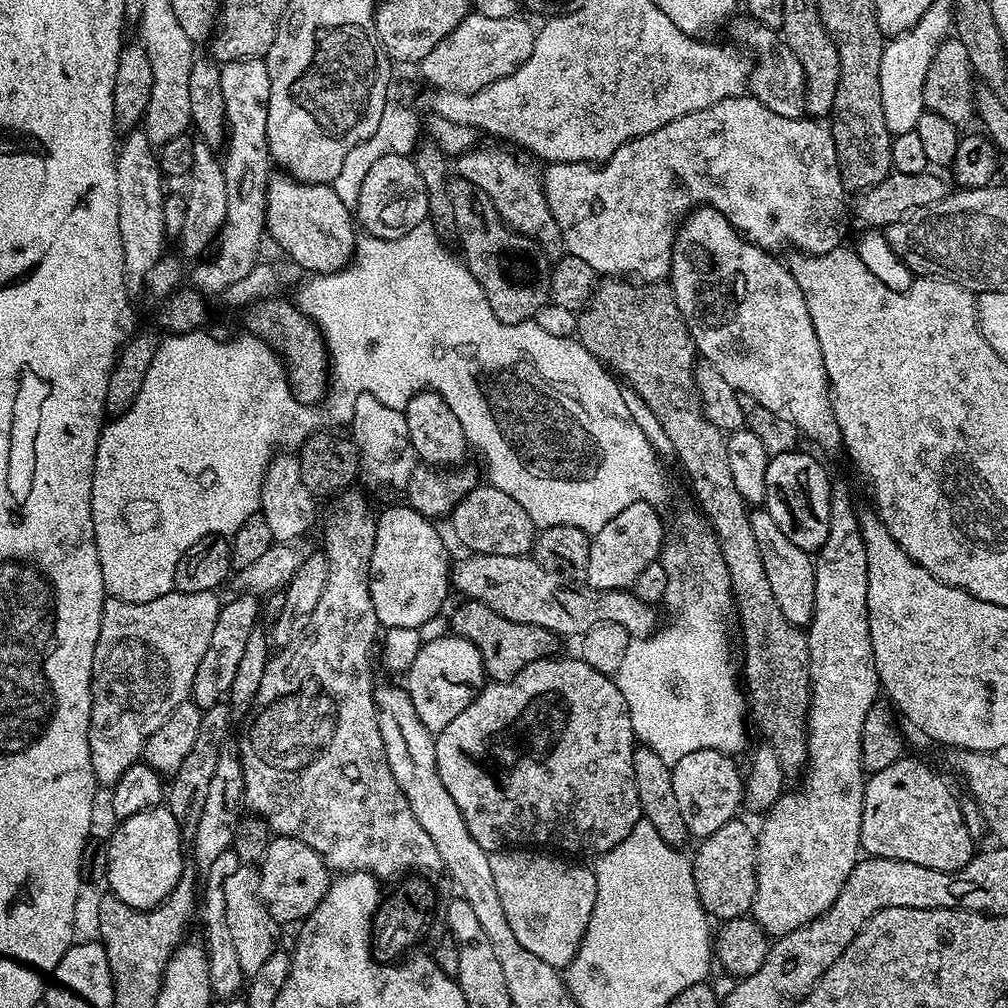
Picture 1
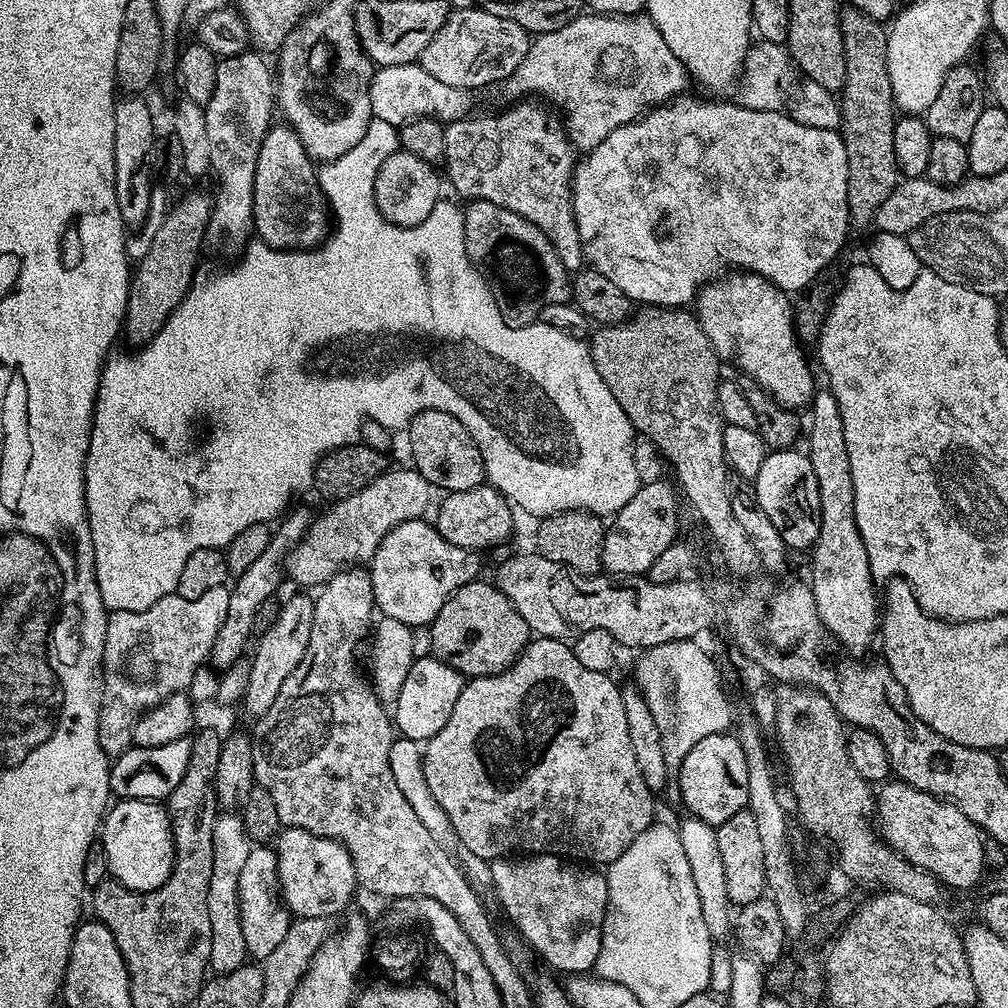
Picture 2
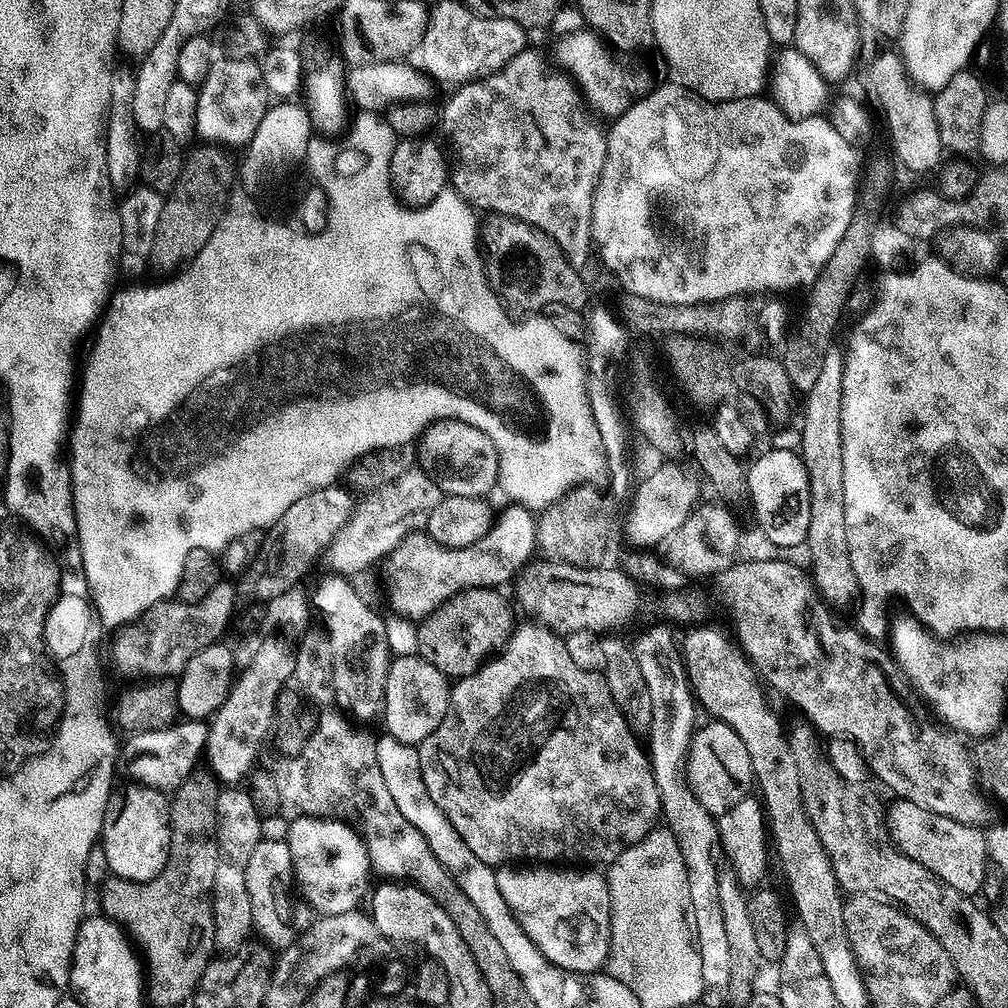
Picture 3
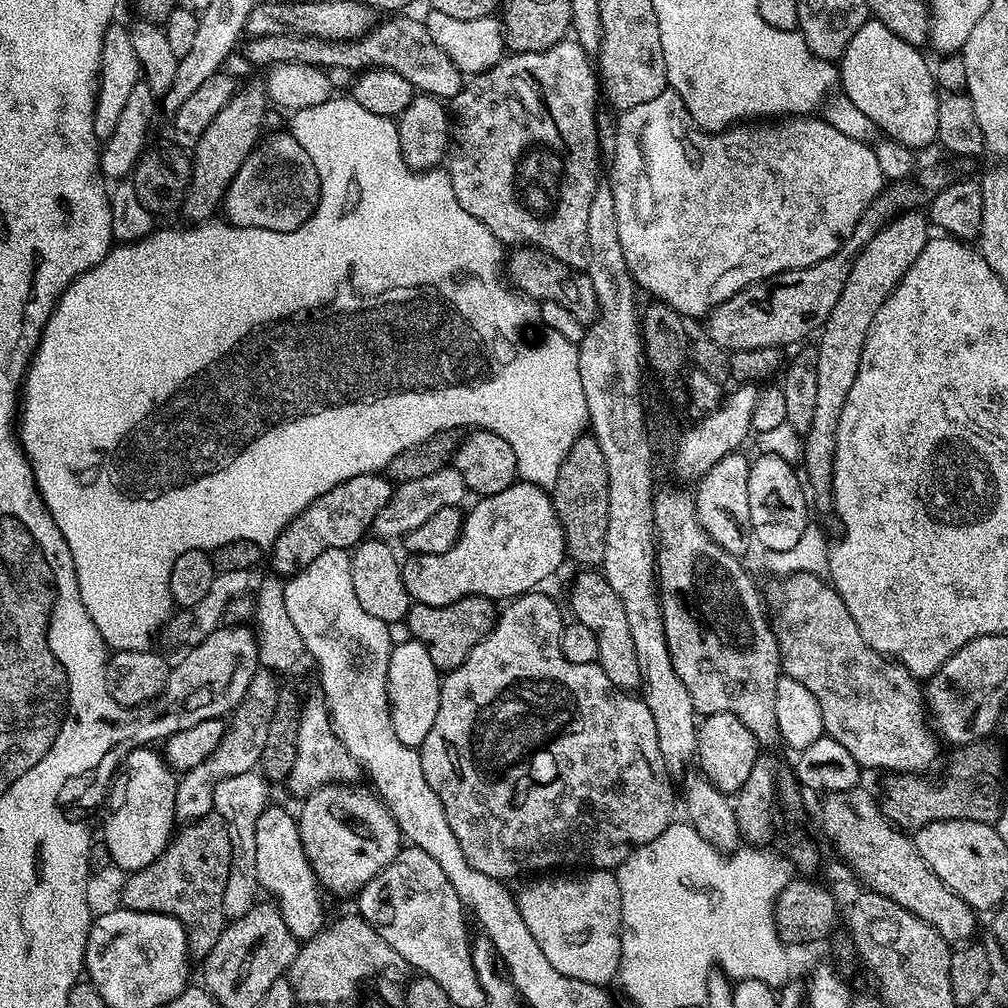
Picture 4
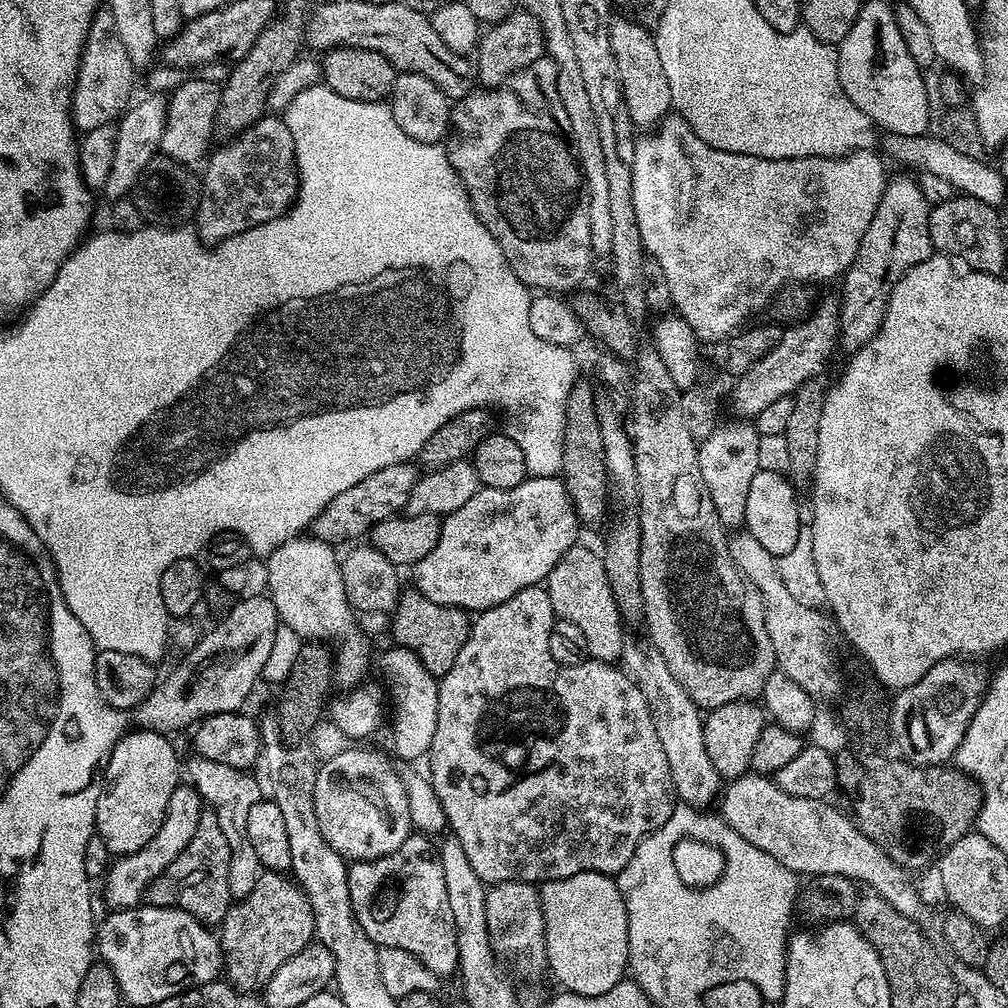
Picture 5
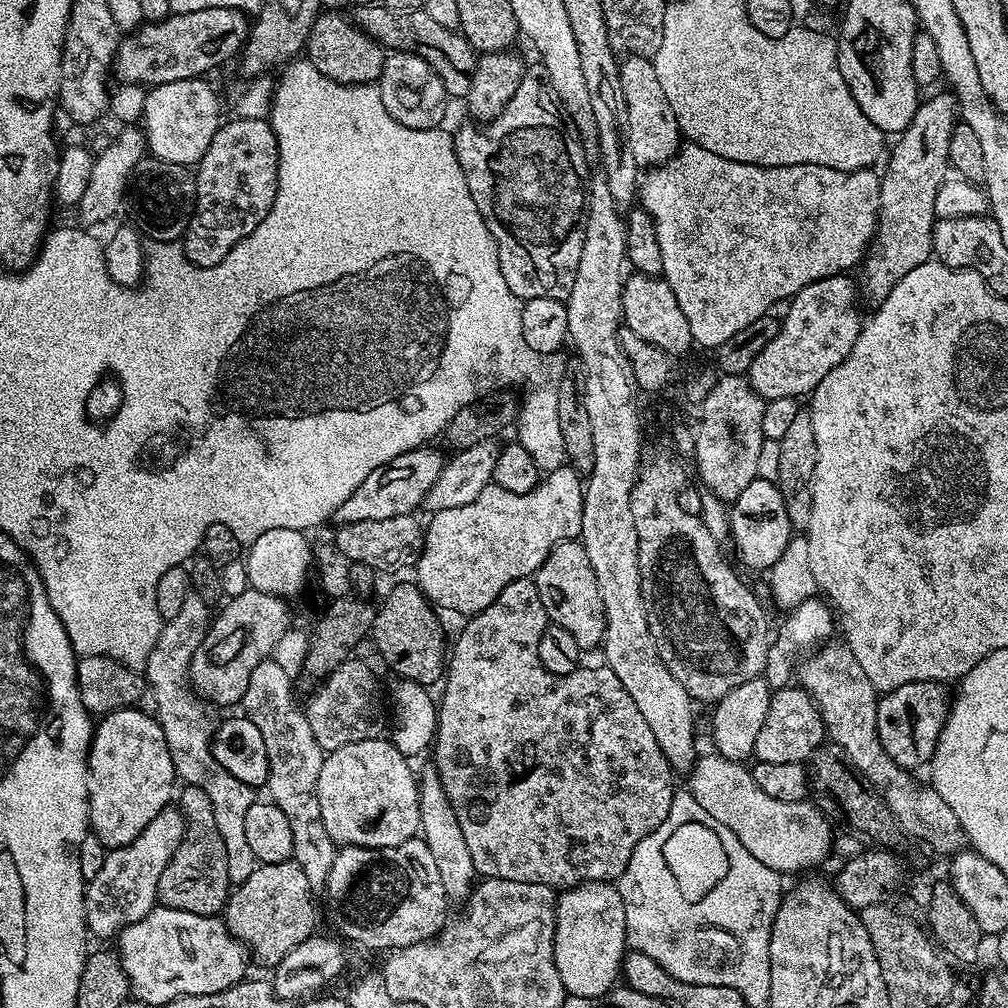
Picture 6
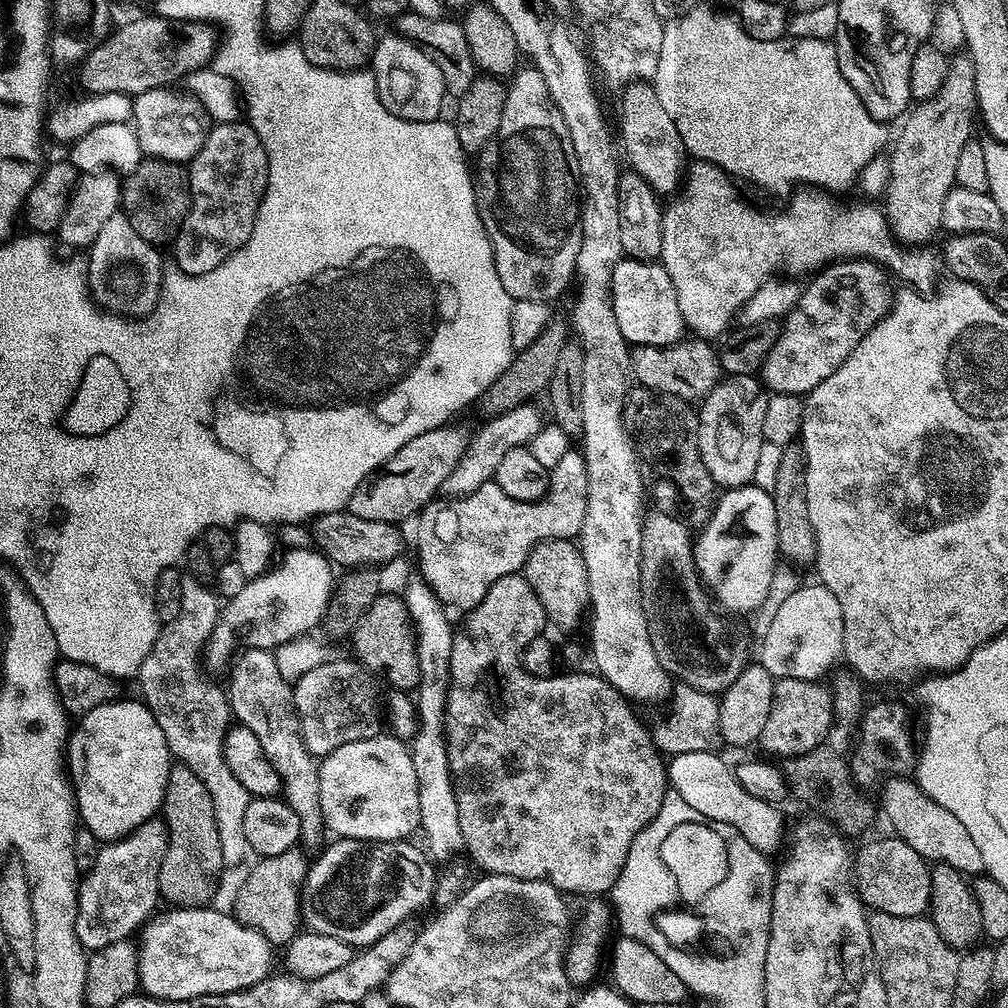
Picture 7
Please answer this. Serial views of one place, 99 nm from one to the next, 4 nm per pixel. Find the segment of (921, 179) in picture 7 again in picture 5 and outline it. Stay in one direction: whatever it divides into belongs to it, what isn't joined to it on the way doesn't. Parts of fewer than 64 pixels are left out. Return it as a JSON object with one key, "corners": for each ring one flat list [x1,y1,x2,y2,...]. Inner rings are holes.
{"corners":[[896,176,887,181,884,193,878,202,878,210,874,210,874,218,870,218,870,226,866,226,866,234,862,234,862,242,858,246,858,254,854,254,854,262,845,270,842,277,838,299,840,301,840,339,841,349,845,348,848,354,857,352,861,346,880,329,880,323,884,317,884,311,888,305,890,294,894,286,914,266,918,266,929,256,933,255,932,239,930,238,930,226,928,225,928,213,930,205,922,194,919,183,908,176]]}

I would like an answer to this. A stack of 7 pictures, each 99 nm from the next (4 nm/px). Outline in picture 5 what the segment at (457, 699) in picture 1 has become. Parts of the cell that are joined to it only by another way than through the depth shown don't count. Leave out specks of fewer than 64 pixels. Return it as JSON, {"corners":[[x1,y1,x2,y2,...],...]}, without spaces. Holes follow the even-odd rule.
{"corners":[[392,646,384,654,384,676,390,686,390,724,395,752,404,760,423,759,433,744,437,726,439,683,409,648]]}

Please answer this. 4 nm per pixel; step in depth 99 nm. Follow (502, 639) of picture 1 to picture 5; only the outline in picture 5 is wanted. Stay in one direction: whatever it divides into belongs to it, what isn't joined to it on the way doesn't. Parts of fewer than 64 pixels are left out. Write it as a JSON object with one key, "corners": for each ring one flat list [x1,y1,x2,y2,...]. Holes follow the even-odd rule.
{"corners":[[415,590,400,592,390,619,392,636,396,639,393,641,399,647,409,648,416,654,422,666,435,678,444,676,446,670,454,666,454,658,458,658,458,650,462,650,470,627,470,616,465,609,448,608,444,604,430,602,430,598]]}

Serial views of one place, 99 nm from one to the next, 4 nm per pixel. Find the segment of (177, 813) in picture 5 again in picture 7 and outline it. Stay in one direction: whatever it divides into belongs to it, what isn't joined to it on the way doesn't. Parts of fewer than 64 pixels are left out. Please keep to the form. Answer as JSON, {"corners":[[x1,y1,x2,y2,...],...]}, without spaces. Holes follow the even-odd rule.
{"corners":[[153,818,123,840,113,840,101,847,94,866,83,873,78,884,76,936,83,948,95,950,129,939,131,932,157,911,156,900,161,899,160,871,167,845,167,824,163,819]]}

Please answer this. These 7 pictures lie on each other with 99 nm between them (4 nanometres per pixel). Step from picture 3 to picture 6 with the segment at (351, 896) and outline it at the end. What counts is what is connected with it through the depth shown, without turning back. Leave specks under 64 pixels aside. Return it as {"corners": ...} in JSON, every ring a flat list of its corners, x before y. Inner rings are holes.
{"corners":[[388,738,350,742,350,746,342,746,338,750,325,755,324,761,322,762,322,774,318,774,318,806,322,810,322,822,326,826,326,834,330,834,330,838,337,846,353,844,359,848,389,848,390,846,398,846,402,842,413,839,421,831,419,790,417,788,418,776,415,771,412,773,412,768,408,764,411,764,409,757,403,756]]}

